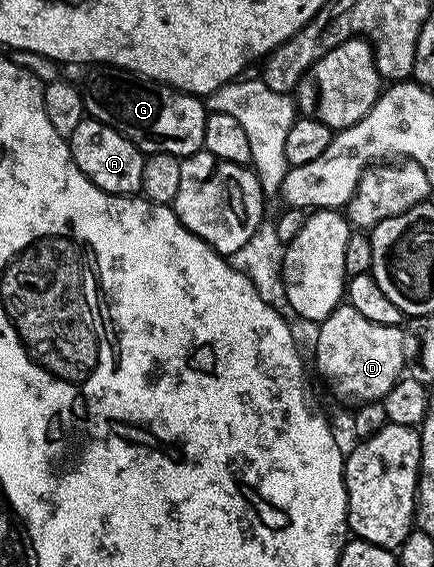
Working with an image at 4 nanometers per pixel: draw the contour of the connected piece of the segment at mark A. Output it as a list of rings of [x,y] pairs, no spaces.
[[[87,116],[81,121],[79,128],[75,128],[75,132],[68,134],[67,141],[75,164],[79,164],[91,184],[108,194],[133,196],[140,191],[146,155],[115,127]]]

